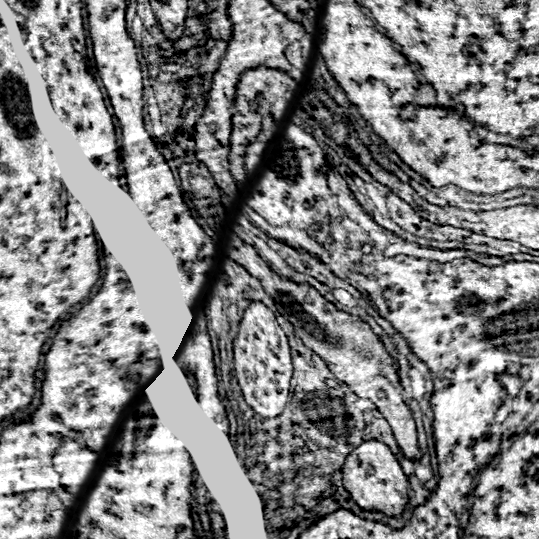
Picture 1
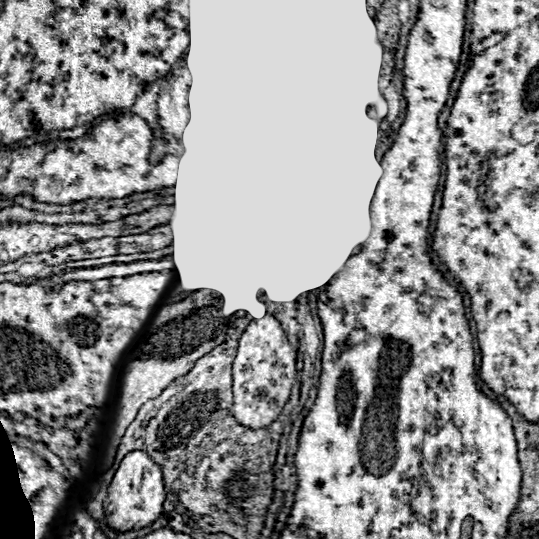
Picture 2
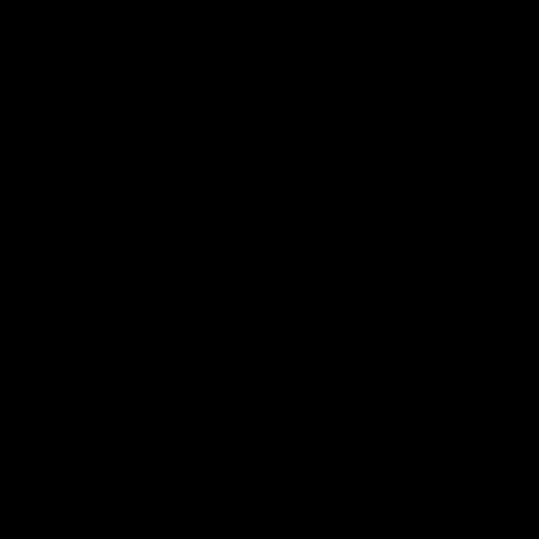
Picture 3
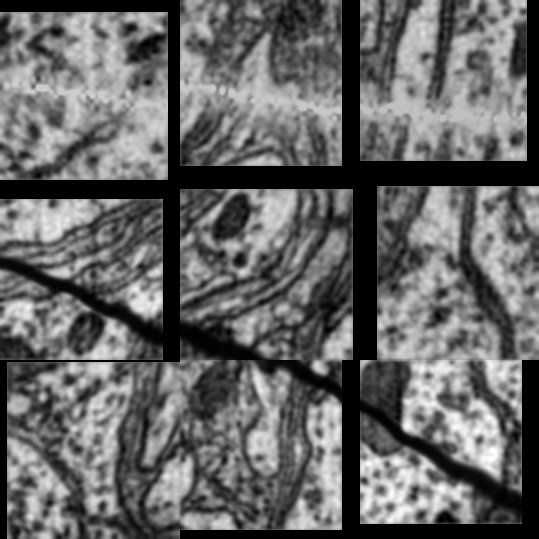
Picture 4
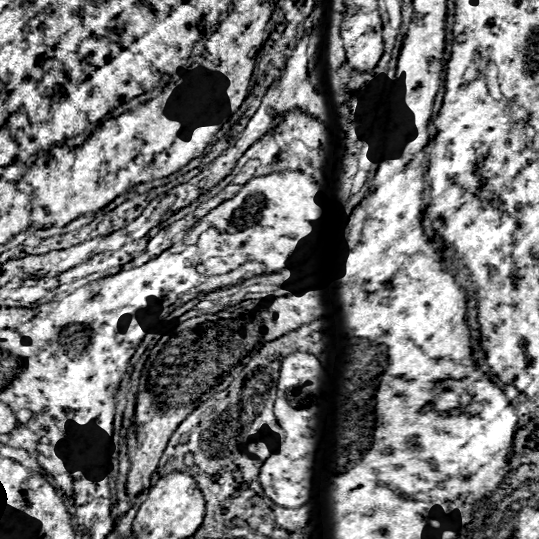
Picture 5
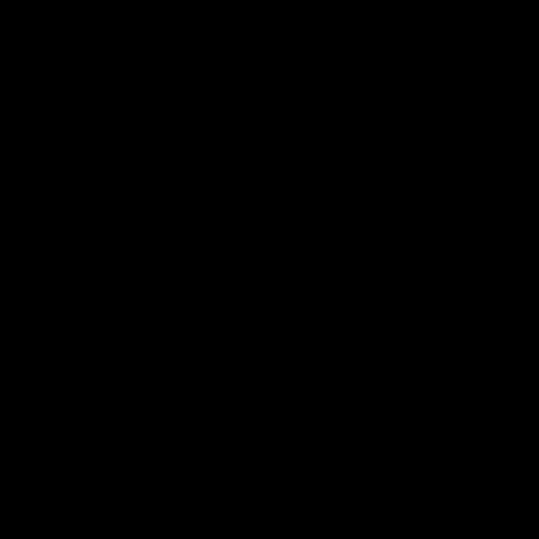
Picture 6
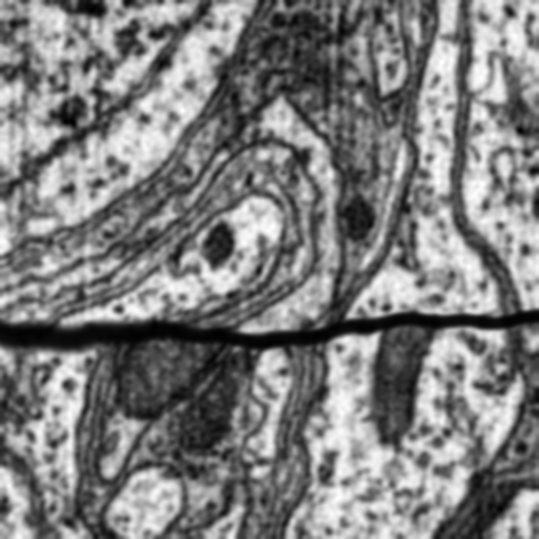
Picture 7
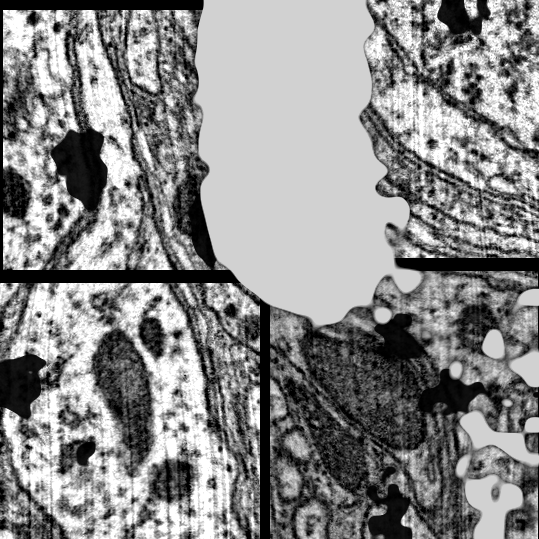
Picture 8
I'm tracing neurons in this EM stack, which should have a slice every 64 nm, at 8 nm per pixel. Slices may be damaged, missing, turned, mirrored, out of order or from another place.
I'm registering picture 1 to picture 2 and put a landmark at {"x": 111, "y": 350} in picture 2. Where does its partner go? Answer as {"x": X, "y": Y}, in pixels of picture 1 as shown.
{"x": 451, "y": 325}

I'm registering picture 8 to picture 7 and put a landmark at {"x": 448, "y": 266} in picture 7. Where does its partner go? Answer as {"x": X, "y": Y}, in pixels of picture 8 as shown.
{"x": 102, "y": 262}

